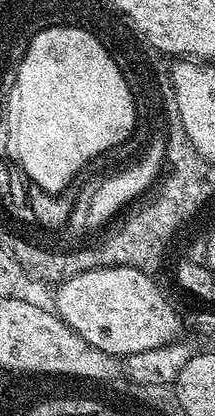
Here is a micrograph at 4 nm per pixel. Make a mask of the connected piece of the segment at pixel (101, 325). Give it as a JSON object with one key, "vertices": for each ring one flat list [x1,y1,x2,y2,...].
{"vertices":[[103,267,79,272,56,288,56,314,92,347,106,351,111,356,126,357,147,349,159,349,178,338,177,330,182,330,183,323,180,318,177,320,176,309,165,300,164,293,157,288,157,283,153,279,156,278,152,274,130,267]]}

